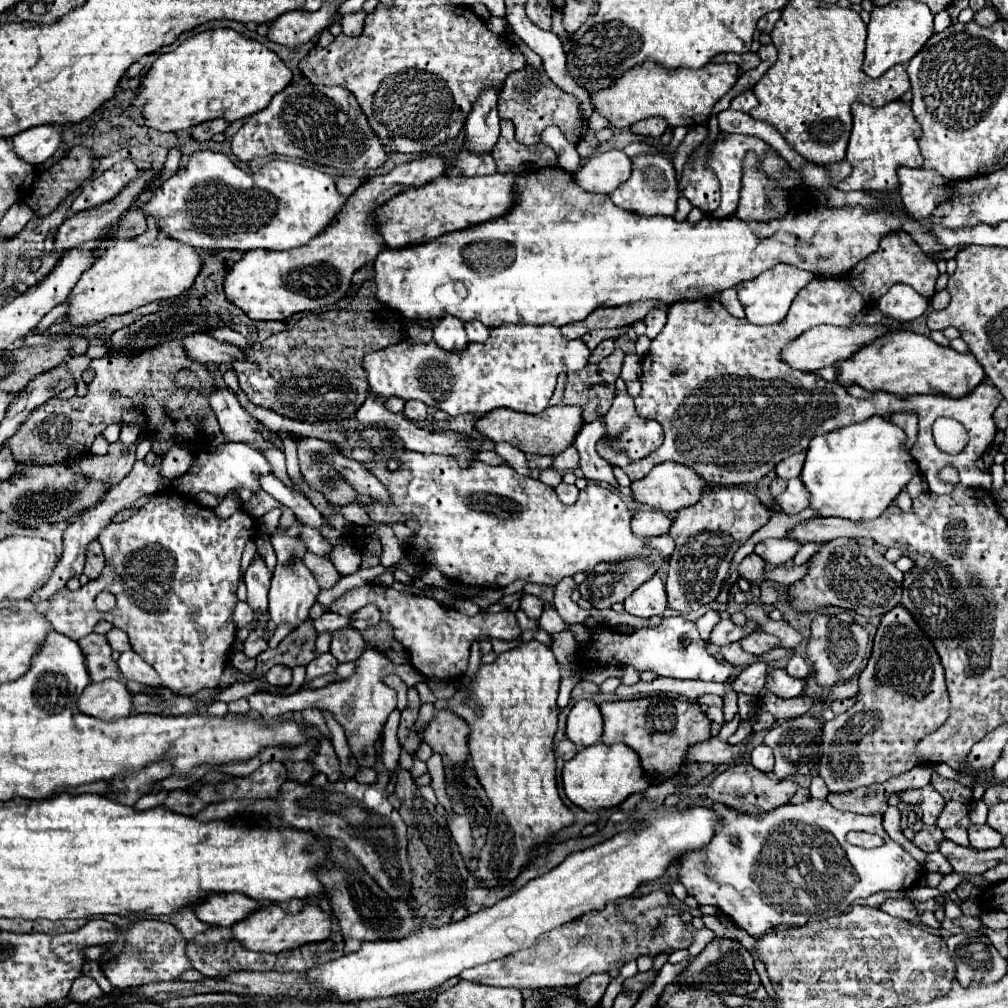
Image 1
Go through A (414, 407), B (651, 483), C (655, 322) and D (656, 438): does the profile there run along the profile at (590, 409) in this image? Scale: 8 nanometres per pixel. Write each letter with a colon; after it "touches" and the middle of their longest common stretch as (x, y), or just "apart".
A: apart
B: apart
C: apart
D: touches (610, 405)

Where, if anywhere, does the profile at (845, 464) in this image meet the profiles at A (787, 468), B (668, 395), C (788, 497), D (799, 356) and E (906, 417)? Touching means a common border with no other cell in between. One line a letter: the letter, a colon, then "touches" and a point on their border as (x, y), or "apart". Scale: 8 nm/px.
A: touches (803, 464)
B: touches (845, 426)
C: touches (807, 489)
D: apart
E: touches (900, 428)

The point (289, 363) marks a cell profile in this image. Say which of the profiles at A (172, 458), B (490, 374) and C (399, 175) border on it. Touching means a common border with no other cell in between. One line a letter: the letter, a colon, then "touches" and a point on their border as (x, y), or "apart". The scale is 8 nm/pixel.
A: apart
B: touches (374, 351)
C: touches (322, 310)

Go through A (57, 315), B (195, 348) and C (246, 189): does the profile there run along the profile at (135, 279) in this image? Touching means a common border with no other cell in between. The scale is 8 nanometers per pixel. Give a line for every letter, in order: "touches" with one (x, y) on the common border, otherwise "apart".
A: touches (67, 310)
B: apart
C: touches (180, 242)

